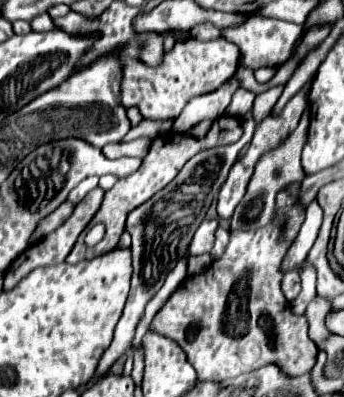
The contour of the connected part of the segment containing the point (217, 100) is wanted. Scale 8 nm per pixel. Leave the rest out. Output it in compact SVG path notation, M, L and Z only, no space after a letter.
M232 77L228 83L224 83L220 89L216 89L214 93L204 93L200 97L194 97L184 111L176 117L172 131L174 133L188 133L194 125L198 125L200 121L214 121L218 117L224 115L232 93L238 89L238 81Z

